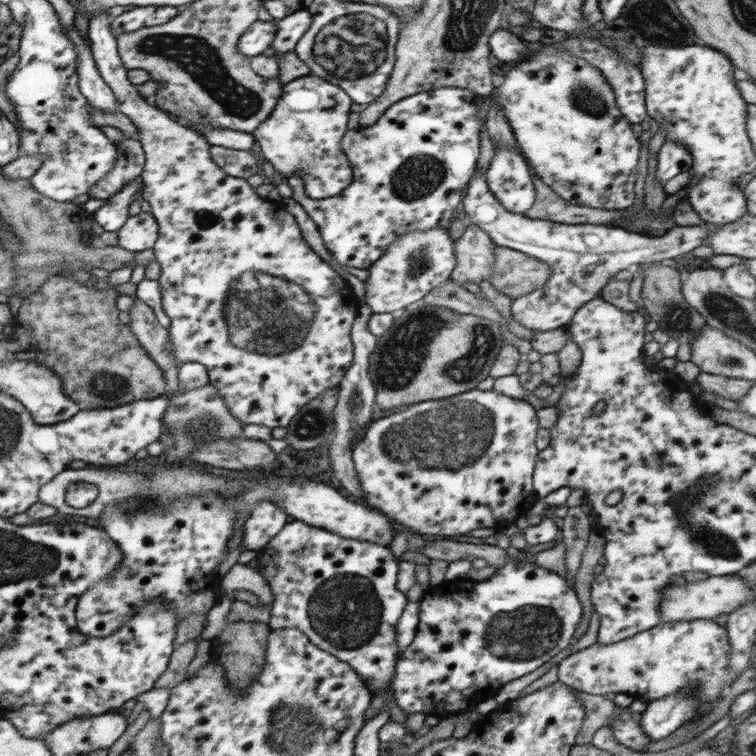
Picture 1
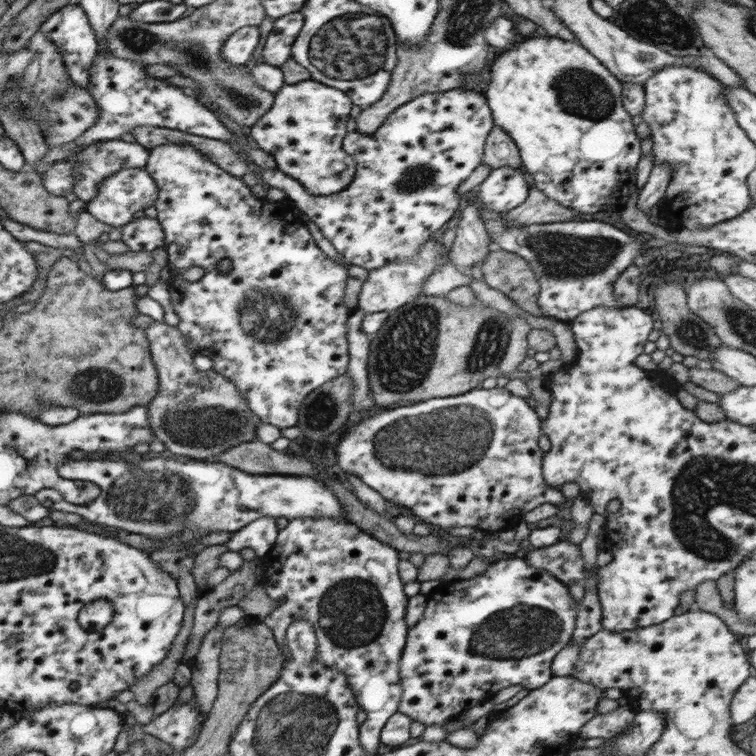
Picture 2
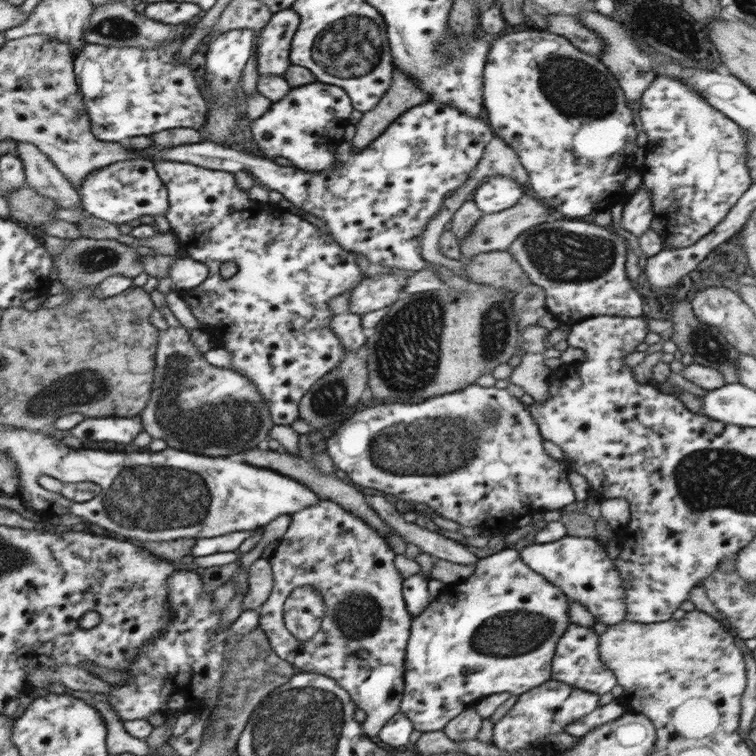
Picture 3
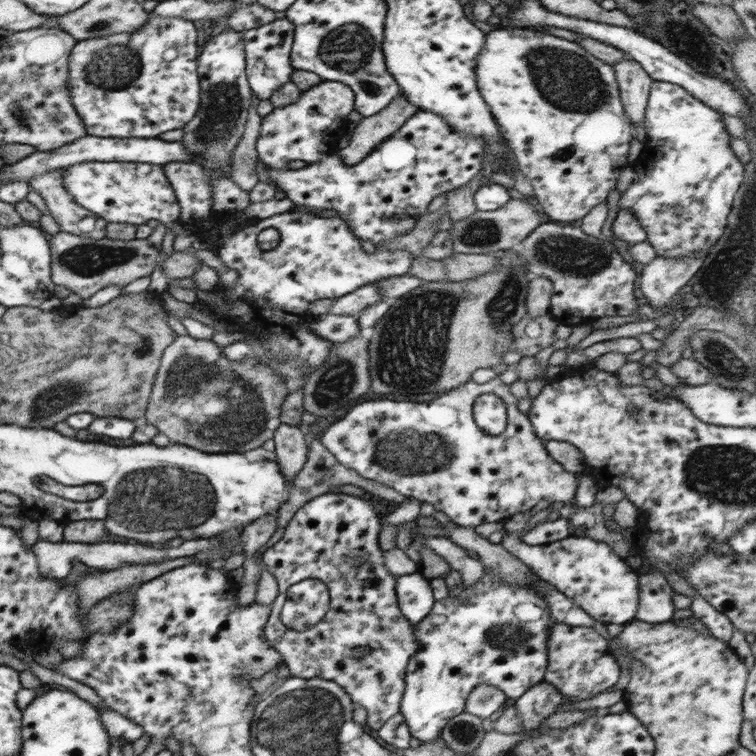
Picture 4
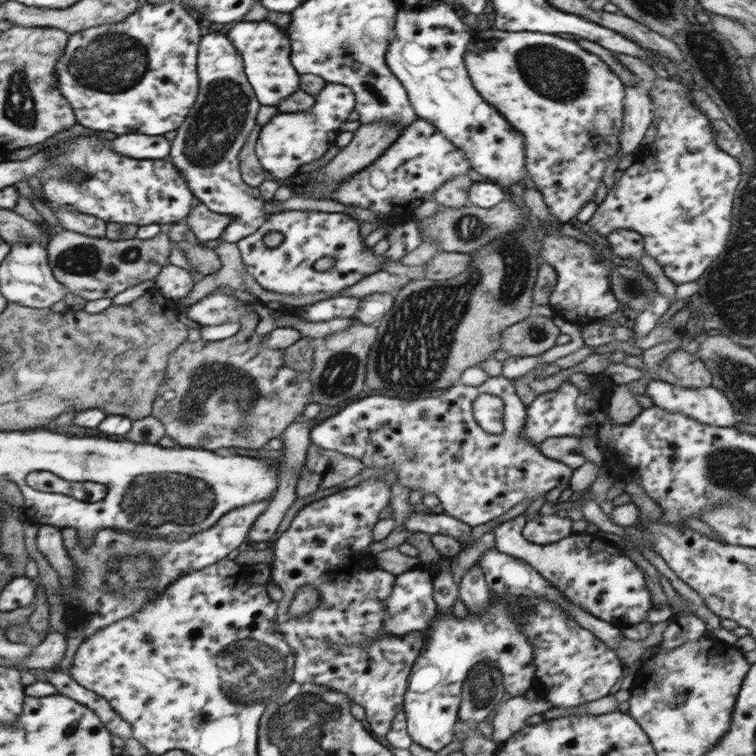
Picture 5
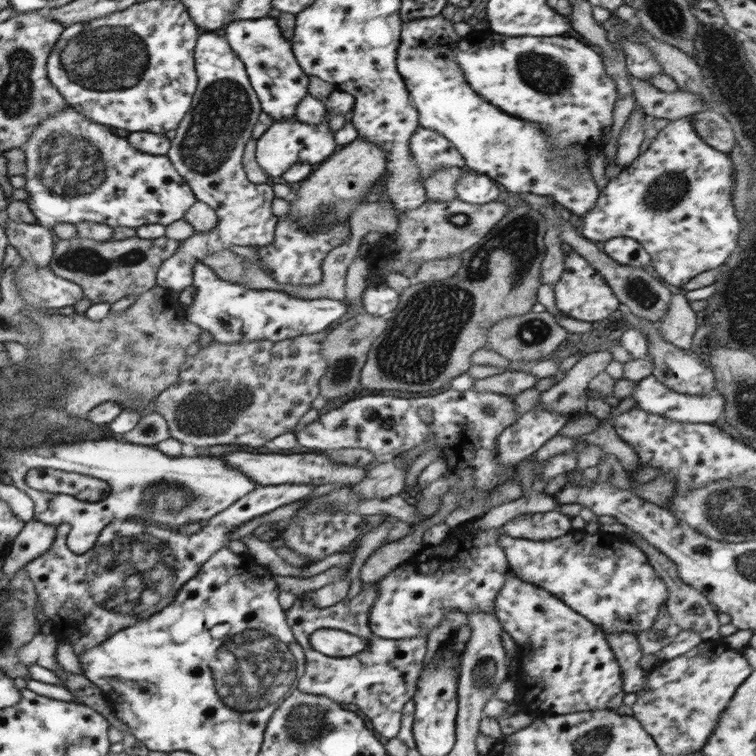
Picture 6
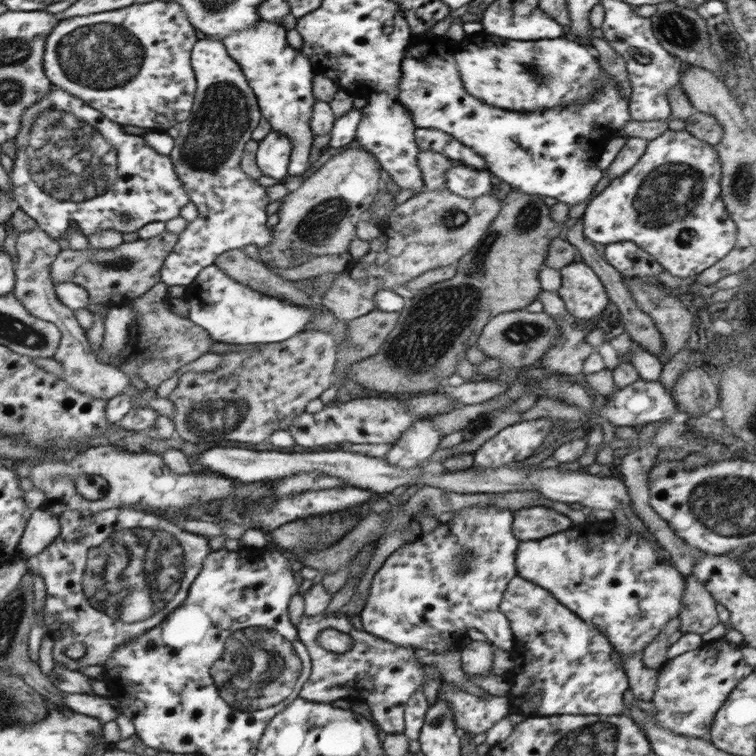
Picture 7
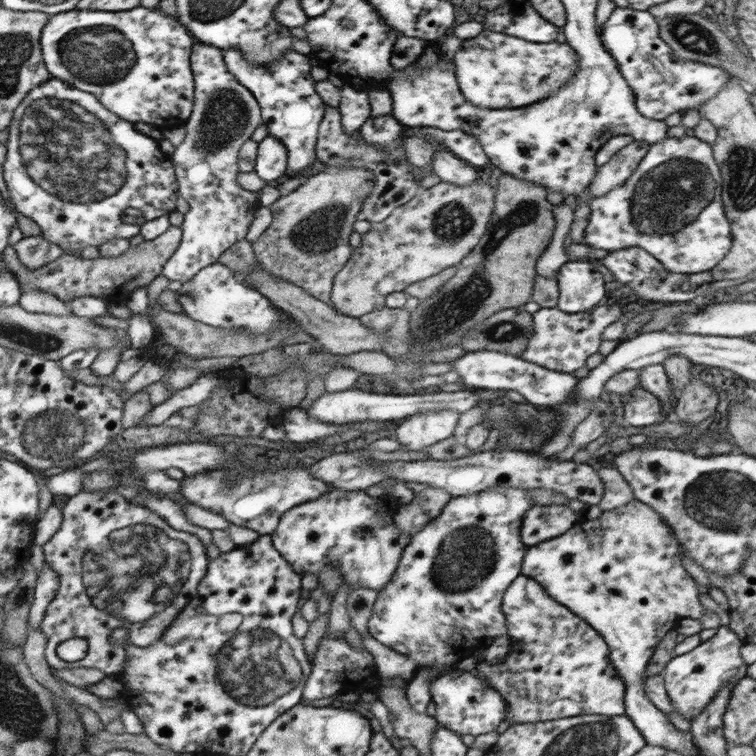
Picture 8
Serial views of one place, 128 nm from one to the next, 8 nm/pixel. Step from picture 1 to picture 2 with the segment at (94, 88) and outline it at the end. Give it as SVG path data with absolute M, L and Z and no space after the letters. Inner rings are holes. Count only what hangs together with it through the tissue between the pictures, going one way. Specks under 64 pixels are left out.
M68 4L58 11L48 16L39 27L39 32L44 32L56 45L59 46L60 53L63 54L64 61L69 69L71 82L80 87L90 90L90 65L94 61L97 53L97 40L94 29L88 21L86 11L80 5Z

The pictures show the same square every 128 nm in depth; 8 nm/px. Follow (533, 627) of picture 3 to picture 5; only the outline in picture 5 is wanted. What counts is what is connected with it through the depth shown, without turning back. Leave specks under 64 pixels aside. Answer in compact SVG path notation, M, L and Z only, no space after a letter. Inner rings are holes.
M493 595L489 610L478 617L468 614L466 618L458 619L453 614L440 615L438 611L435 622L420 635L425 646L408 675L403 711L410 738L428 750L440 752L454 740L462 685L476 664L494 663L502 671L505 692L512 697L524 695L532 686L536 676L532 644L520 632L517 617Z

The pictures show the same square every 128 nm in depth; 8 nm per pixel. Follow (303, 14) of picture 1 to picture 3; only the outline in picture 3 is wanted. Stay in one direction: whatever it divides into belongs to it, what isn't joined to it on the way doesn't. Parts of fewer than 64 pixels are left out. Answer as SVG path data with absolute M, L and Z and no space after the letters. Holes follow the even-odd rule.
M290 8L273 13L266 26L261 28L256 44L259 75L285 76L291 65L291 42L299 24L300 16Z

